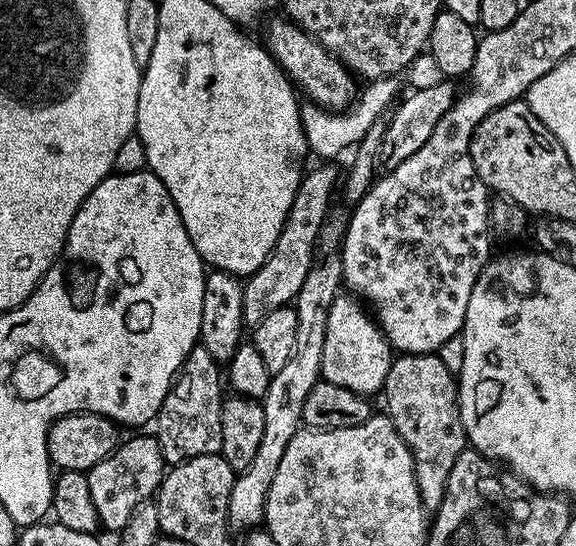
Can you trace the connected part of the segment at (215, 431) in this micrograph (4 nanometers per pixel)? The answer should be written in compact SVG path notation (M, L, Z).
M197 344L181 364L153 422L153 434L159 440L164 463L174 464L193 460L193 456L220 453L221 408L224 397L225 386L221 381L220 363L209 356L203 345Z

